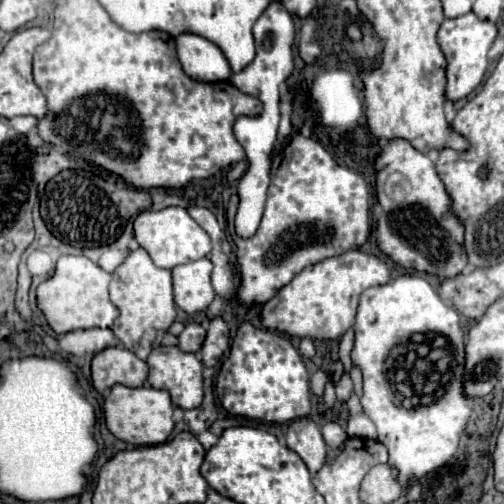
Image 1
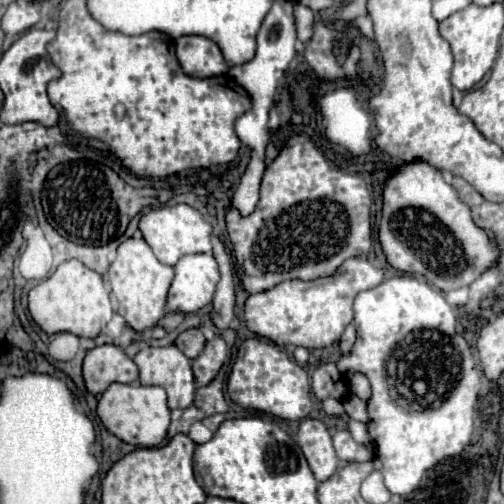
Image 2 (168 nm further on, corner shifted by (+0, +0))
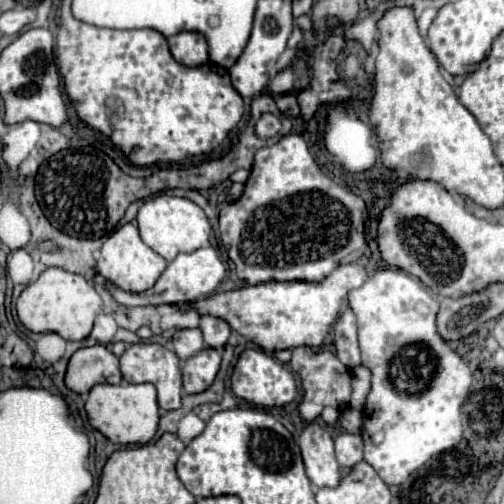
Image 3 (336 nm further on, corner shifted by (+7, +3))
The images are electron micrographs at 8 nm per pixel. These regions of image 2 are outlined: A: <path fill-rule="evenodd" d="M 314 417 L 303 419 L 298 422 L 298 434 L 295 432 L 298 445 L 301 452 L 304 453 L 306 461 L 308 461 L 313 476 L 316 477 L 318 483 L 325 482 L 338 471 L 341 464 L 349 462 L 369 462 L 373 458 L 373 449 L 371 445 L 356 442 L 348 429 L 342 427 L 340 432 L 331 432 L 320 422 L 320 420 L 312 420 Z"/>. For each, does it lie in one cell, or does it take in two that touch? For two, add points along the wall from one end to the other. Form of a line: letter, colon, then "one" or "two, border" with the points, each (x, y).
A: two, border (332, 432), (331, 440), (340, 464)

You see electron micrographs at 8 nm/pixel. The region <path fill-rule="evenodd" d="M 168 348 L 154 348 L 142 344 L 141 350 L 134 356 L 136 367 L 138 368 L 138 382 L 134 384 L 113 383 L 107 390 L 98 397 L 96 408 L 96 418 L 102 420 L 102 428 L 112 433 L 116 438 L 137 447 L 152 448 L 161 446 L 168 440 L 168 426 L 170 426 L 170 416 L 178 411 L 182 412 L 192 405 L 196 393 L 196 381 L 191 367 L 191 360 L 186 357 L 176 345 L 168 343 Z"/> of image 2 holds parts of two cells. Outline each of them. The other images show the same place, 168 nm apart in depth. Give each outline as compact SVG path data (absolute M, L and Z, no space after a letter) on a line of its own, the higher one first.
M168 343L168 348L154 348L142 344L141 350L134 356L136 367L138 368L138 382L142 386L161 386L167 392L168 408L171 412L182 412L192 405L196 393L196 381L191 367L191 360L186 357L176 345Z
M113 383L98 397L96 418L102 420L102 428L116 438L137 447L152 448L161 446L168 440L170 416L173 416L167 403L167 392L161 386L142 386Z

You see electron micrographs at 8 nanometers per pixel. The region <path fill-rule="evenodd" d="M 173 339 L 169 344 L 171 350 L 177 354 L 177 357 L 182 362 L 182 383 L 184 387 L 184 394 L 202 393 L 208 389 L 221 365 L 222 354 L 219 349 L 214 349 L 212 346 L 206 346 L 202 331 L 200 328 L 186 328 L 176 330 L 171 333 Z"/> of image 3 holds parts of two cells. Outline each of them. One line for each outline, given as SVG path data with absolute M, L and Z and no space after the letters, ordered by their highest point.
M186 328L176 330L171 333L173 339L169 344L171 350L177 354L177 357L182 361L186 361L193 354L199 353L206 346L202 331L200 328Z
M205 346L199 353L182 361L182 383L184 394L202 393L208 389L221 365L222 354L219 349Z

